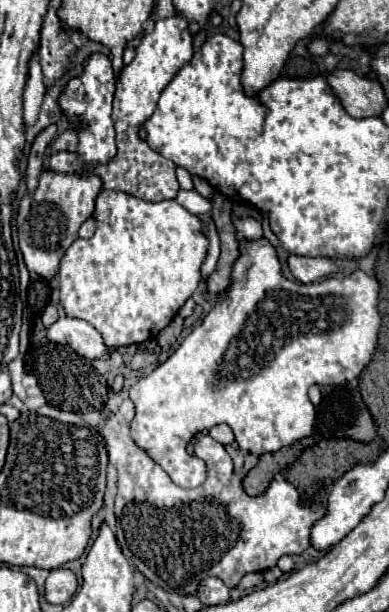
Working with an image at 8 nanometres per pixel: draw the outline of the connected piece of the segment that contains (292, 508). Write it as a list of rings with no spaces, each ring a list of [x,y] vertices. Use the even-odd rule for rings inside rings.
[[[127,399],[119,411],[103,427],[109,443],[109,461],[117,469],[117,497],[115,497],[115,517],[125,535],[125,547],[129,551],[129,561],[143,573],[145,579],[153,581],[167,593],[177,595],[197,595],[201,579],[211,575],[223,579],[227,587],[237,587],[239,579],[251,571],[267,571],[277,565],[281,555],[303,553],[309,547],[311,523],[323,515],[323,505],[303,507],[299,501],[299,491],[285,479],[273,479],[267,491],[259,497],[249,497],[243,491],[243,477],[257,465],[257,455],[247,455],[241,473],[233,473],[233,461],[223,445],[213,437],[201,435],[195,443],[197,457],[207,463],[207,481],[197,489],[177,487],[171,477],[155,463],[147,453],[135,445],[129,437],[129,423],[135,415],[133,403]]]

